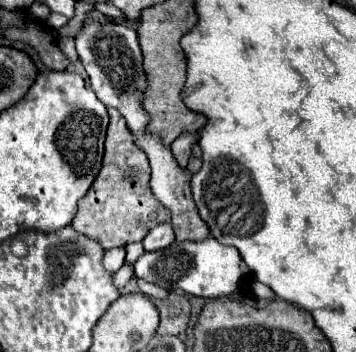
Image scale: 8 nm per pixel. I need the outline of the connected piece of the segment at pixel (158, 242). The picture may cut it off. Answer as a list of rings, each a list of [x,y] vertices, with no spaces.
[[[158,224],[142,240],[146,252],[154,252],[154,250],[160,250],[160,248],[168,248],[172,242],[174,242],[174,232],[172,232],[172,226],[170,224]]]

